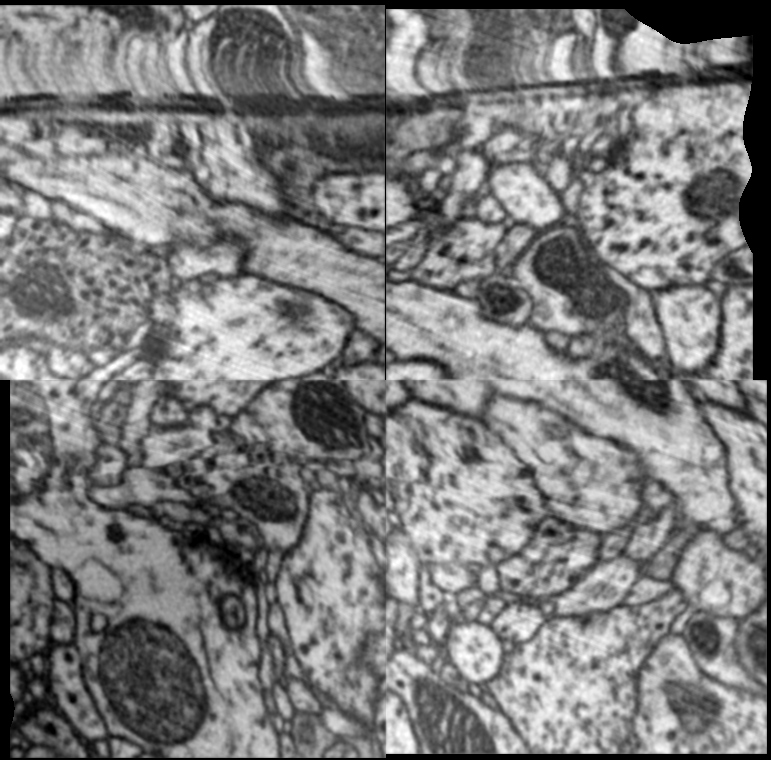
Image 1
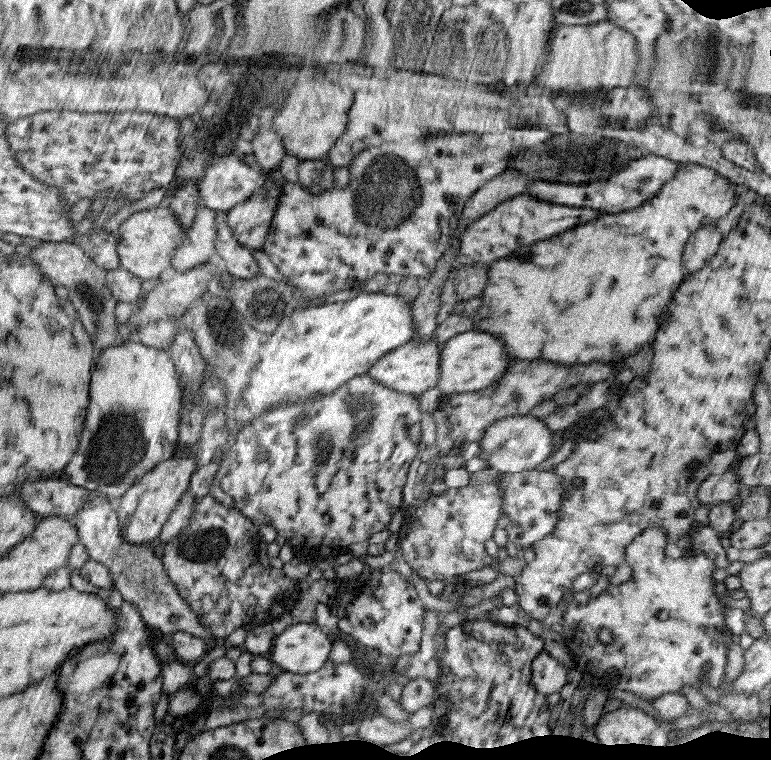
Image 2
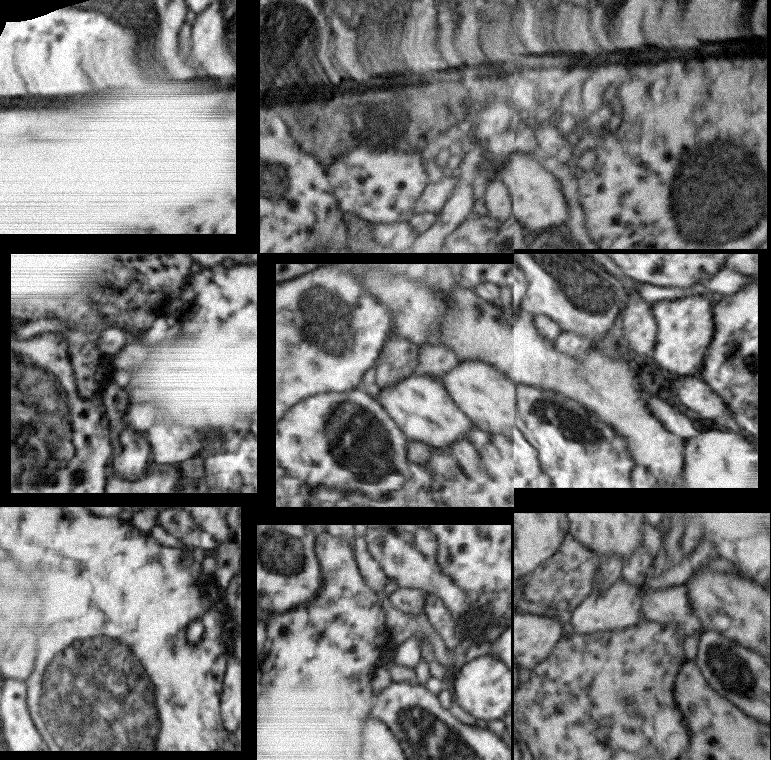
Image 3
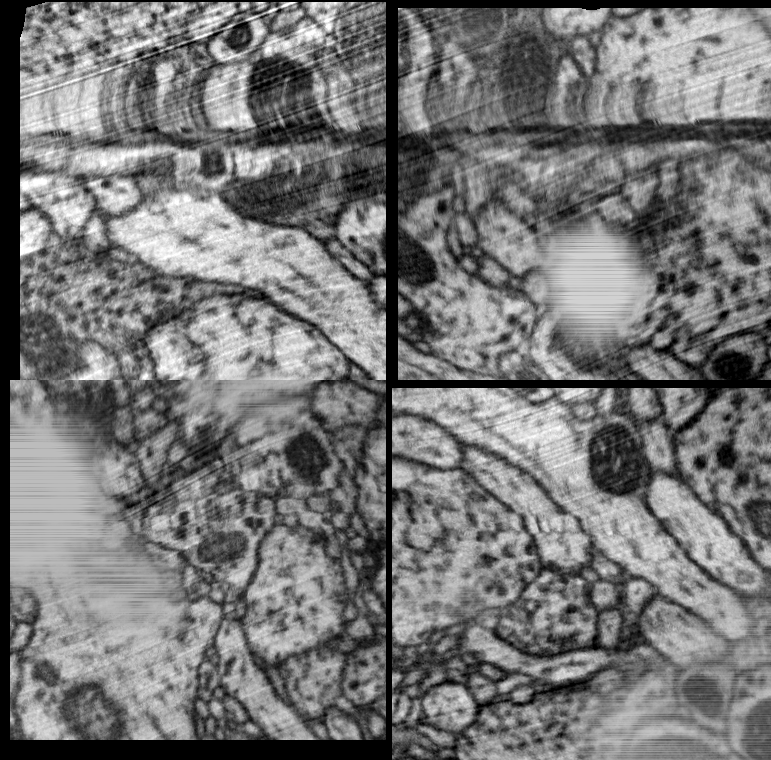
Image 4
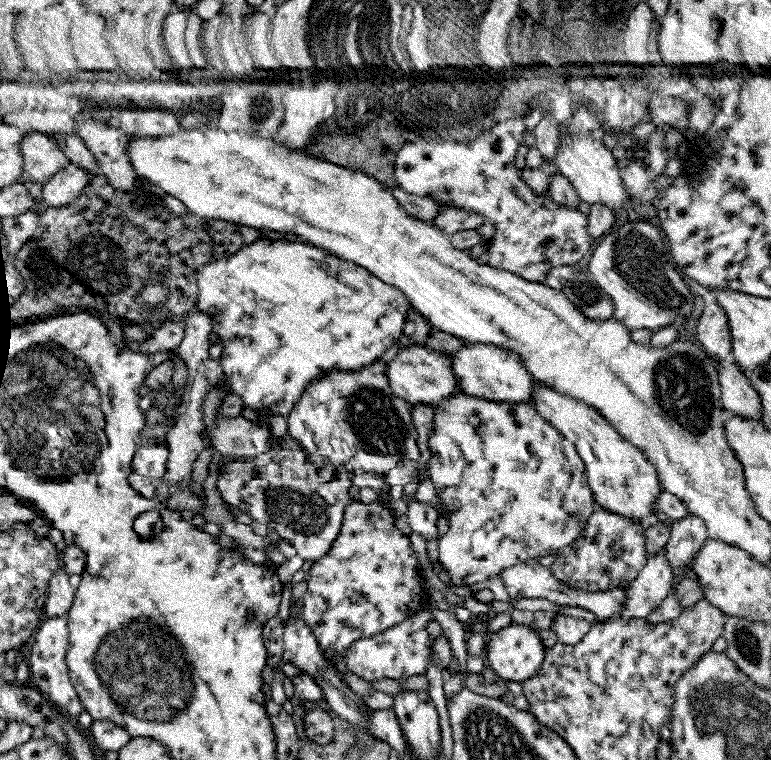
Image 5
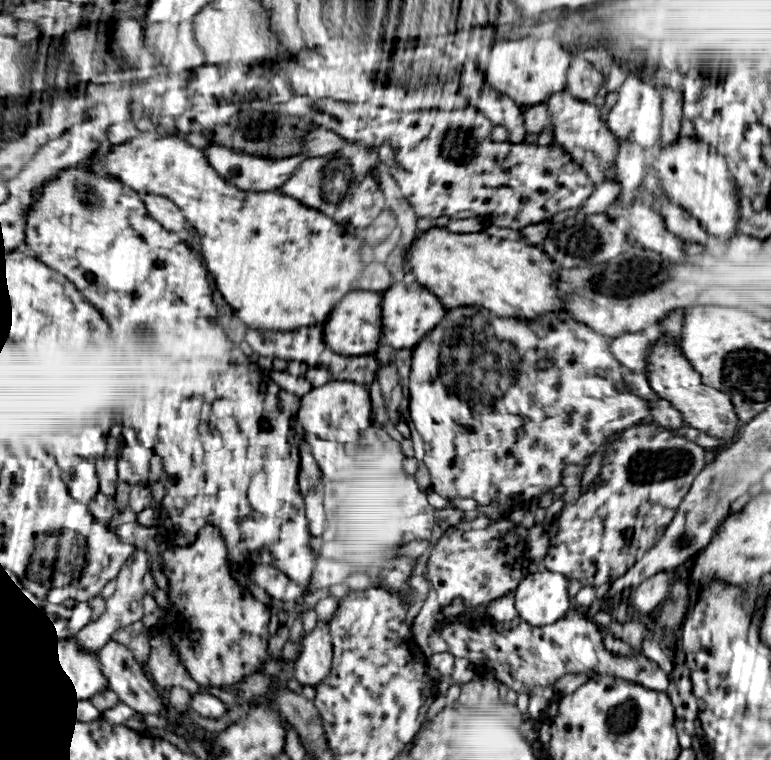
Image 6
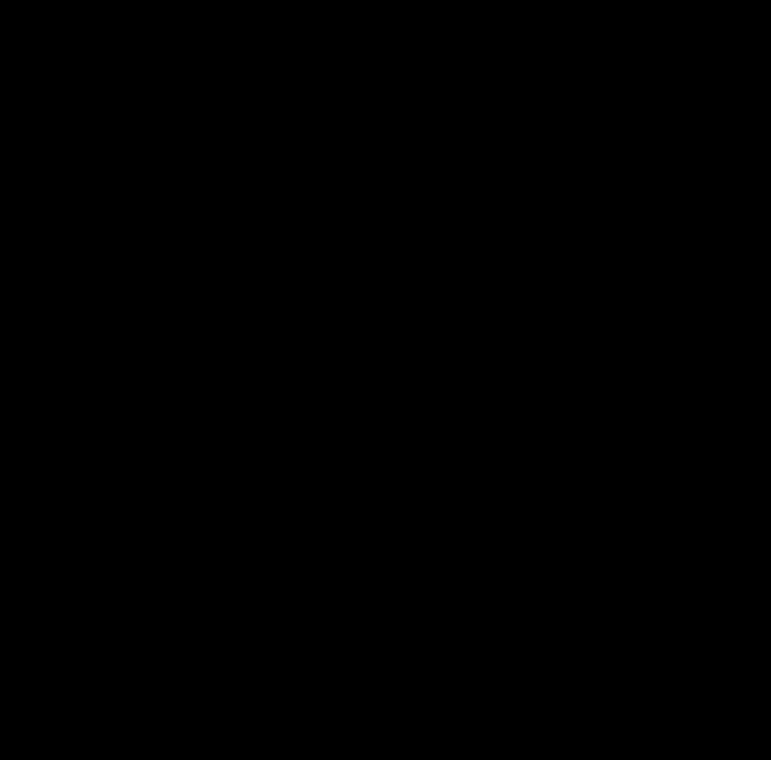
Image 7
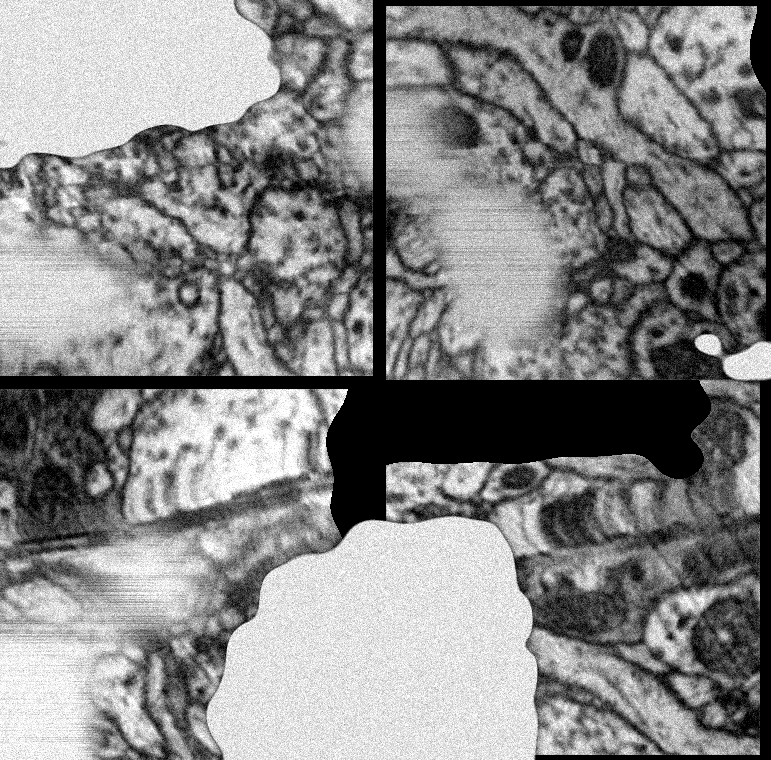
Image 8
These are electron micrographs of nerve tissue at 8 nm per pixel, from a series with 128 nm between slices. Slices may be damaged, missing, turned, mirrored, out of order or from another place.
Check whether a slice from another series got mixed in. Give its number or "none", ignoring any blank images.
none

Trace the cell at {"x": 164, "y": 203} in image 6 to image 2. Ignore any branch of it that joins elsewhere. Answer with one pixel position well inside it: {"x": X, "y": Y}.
{"x": 703, "y": 247}

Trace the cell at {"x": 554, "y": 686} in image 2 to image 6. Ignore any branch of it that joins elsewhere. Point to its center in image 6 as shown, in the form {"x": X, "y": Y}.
{"x": 315, "y": 661}

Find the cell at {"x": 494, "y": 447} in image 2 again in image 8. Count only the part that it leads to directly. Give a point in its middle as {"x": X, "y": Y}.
{"x": 197, "y": 150}

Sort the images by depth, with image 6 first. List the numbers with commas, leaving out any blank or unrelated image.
6, 2, 8, 4, 5, 1, 3

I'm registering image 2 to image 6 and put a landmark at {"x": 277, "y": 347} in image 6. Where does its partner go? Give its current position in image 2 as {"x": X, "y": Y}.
{"x": 582, "y": 373}

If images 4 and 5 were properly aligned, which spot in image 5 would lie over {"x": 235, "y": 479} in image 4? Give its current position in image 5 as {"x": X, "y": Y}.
{"x": 306, "y": 437}

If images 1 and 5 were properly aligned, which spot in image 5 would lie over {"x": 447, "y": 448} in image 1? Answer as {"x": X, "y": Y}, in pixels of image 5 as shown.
{"x": 516, "y": 449}

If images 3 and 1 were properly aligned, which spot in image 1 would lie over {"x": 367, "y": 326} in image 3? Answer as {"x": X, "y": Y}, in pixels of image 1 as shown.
{"x": 339, "y": 323}

